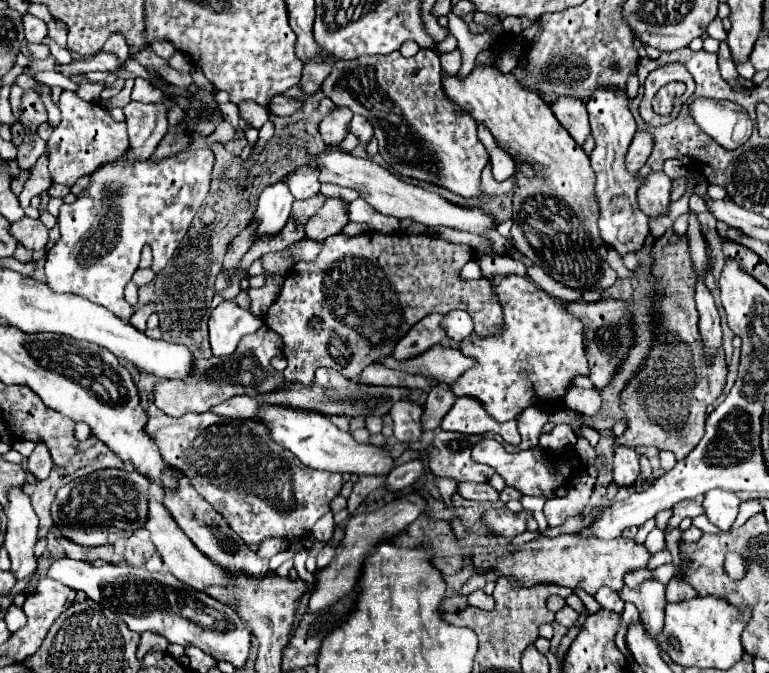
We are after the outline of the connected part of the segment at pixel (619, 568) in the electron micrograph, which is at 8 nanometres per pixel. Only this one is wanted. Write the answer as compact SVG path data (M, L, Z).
M563 534L557 538L539 538L521 546L473 546L469 558L477 574L497 572L501 578L513 578L519 586L535 586L535 584L557 584L565 588L583 588L587 594L595 594L601 586L609 586L611 590L621 590L625 586L623 574L647 568L649 552L643 544L635 544L629 538L615 540L581 540L577 534Z

